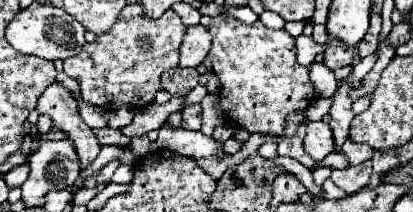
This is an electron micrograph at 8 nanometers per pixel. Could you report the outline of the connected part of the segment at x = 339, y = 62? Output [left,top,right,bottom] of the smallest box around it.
[323,48,357,70]

